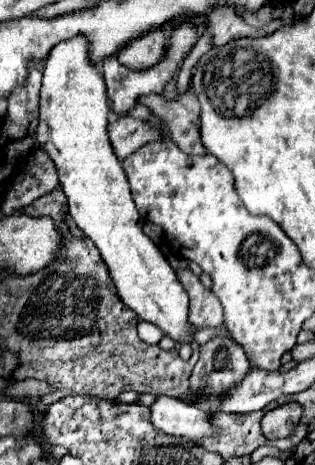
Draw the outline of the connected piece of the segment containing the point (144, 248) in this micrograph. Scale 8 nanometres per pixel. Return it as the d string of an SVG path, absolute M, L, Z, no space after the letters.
M76 36L76 38L64 40L62 44L56 44L56 48L52 48L44 64L36 146L42 148L52 158L58 178L60 178L60 186L68 198L70 216L74 218L76 226L84 232L84 236L88 236L100 250L100 256L108 266L110 278L116 286L120 300L128 308L132 308L140 316L140 320L146 320L158 326L164 332L164 336L172 338L178 344L192 344L196 326L188 322L188 294L184 292L182 284L176 278L176 272L172 270L164 254L142 232L142 220L140 220L140 214L136 212L126 174L108 140L108 112L110 108L108 108L106 84L100 76L98 66L94 66L88 58L88 40L84 36Z

